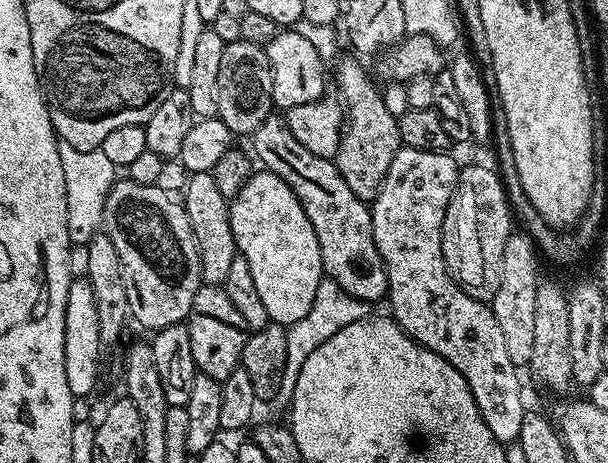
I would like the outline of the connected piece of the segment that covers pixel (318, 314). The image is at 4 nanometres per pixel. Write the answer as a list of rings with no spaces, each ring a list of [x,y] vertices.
[[[323,277],[320,285],[316,285],[316,297],[312,300],[312,306],[308,308],[308,313],[304,313],[304,317],[300,317],[300,321],[291,323],[286,327],[288,359],[284,361],[284,377],[280,381],[277,402],[286,405],[293,399],[296,377],[300,373],[304,361],[308,361],[309,355],[315,349],[320,349],[320,345],[324,345],[324,341],[328,341],[328,337],[340,333],[340,329],[352,325],[352,321],[367,318],[371,311],[371,304],[352,297],[352,293],[344,293],[344,289],[340,289],[340,285],[336,285],[336,281]]]

